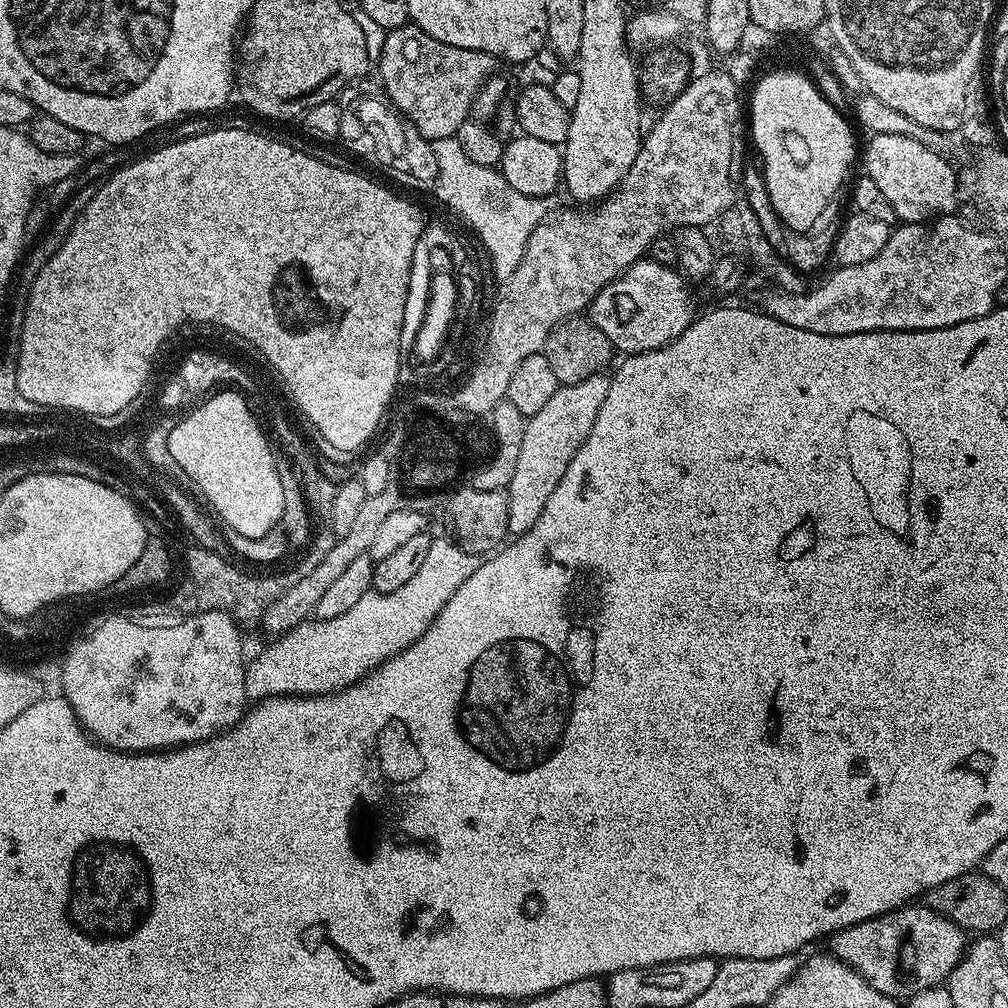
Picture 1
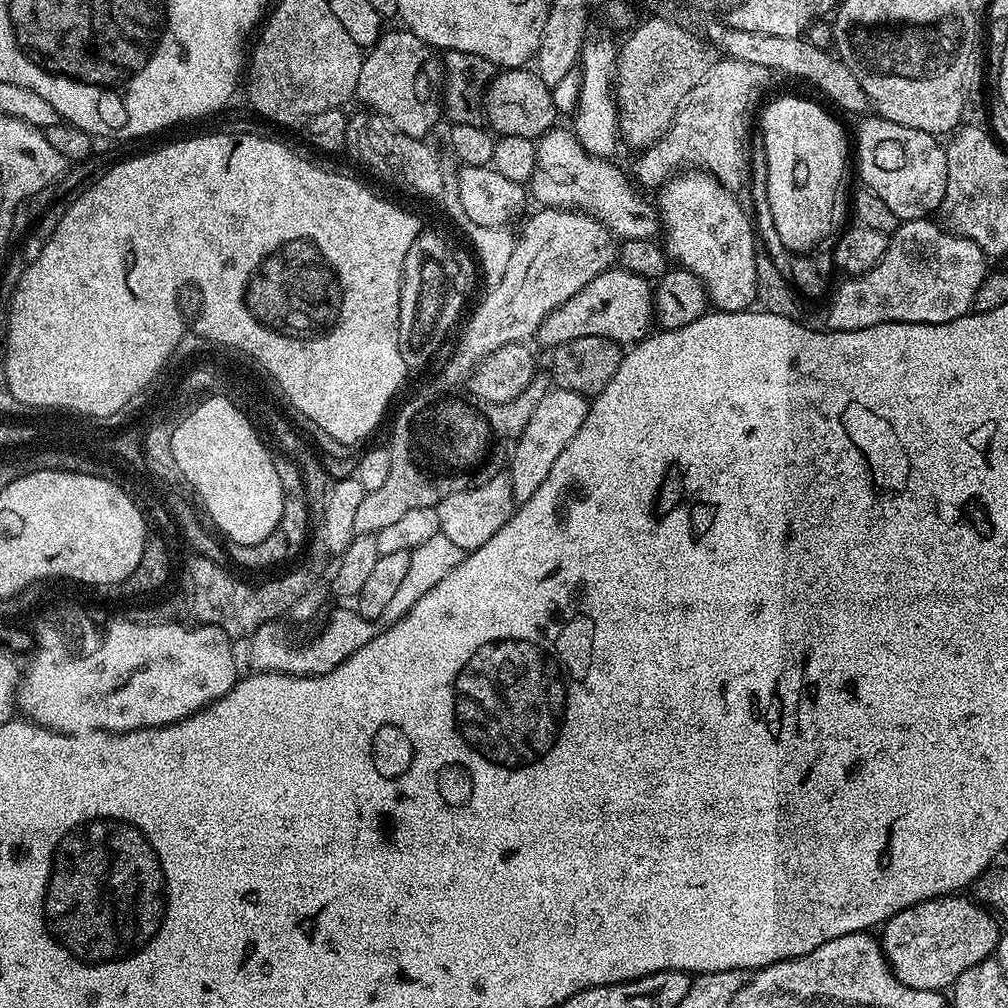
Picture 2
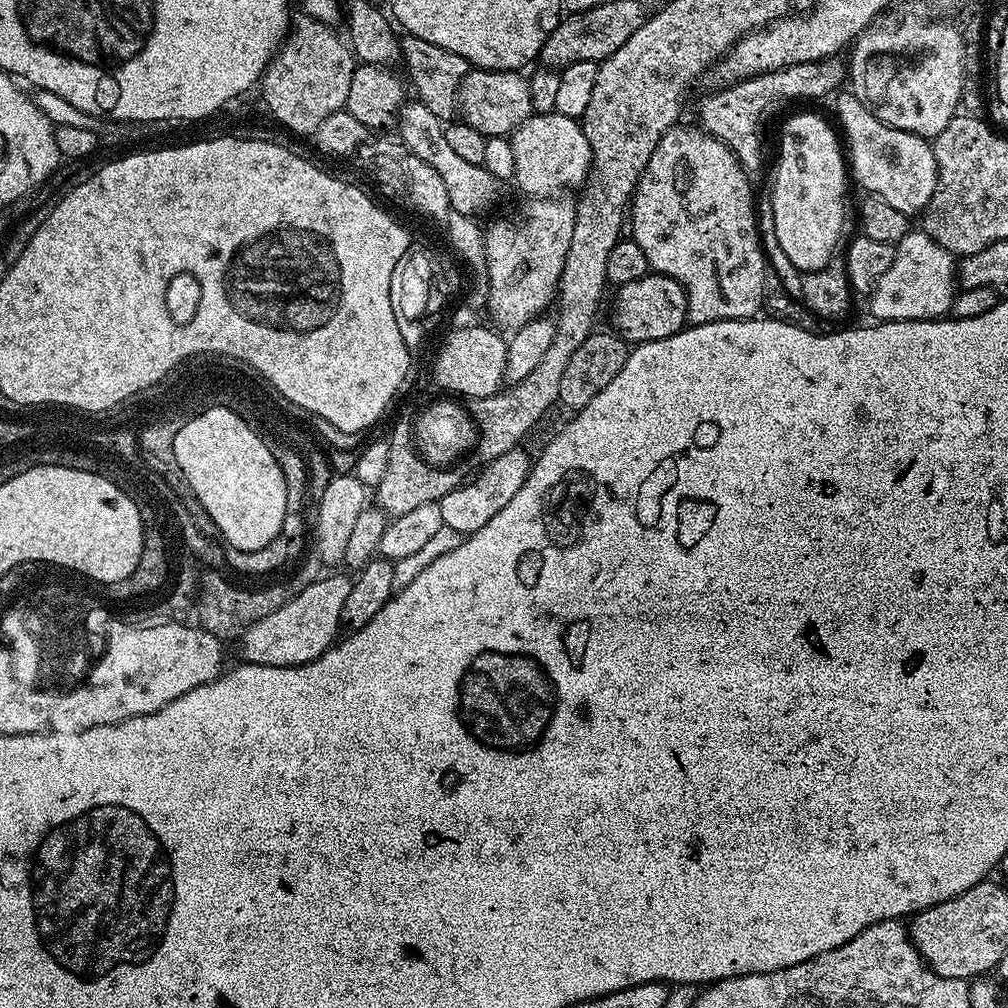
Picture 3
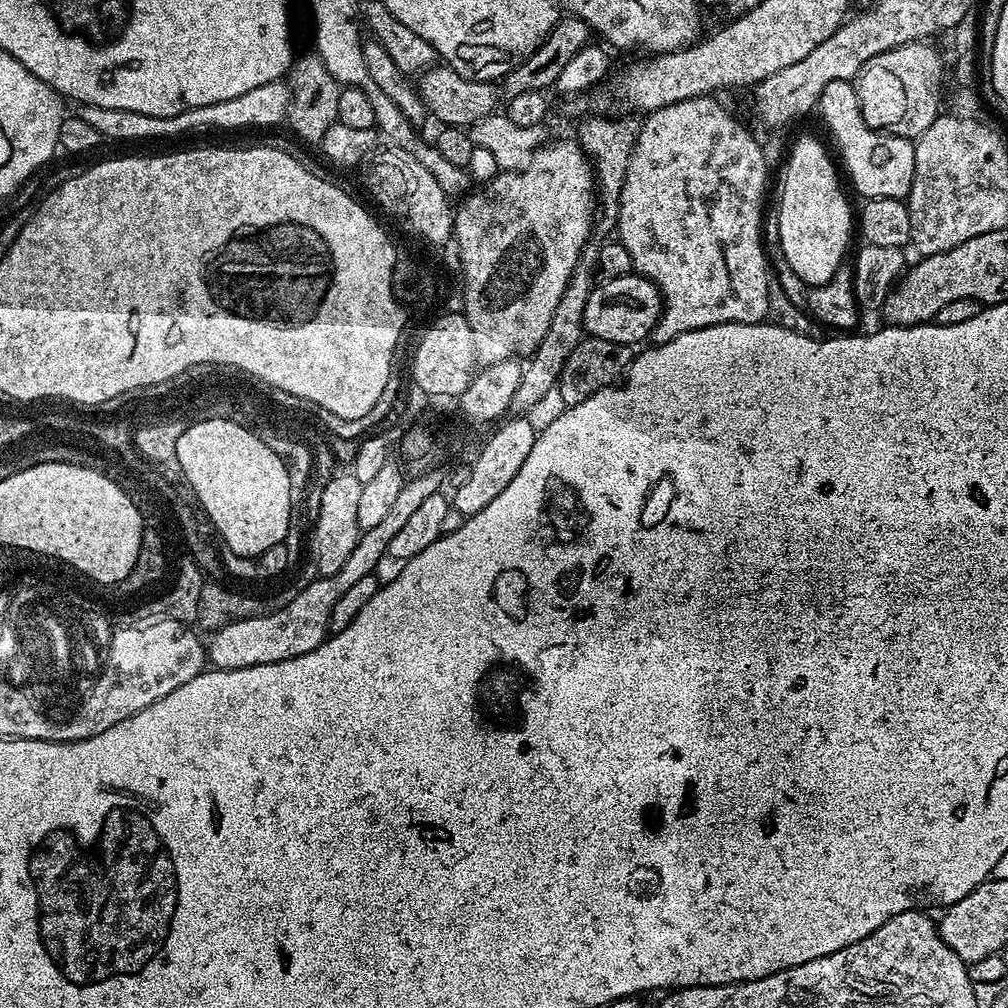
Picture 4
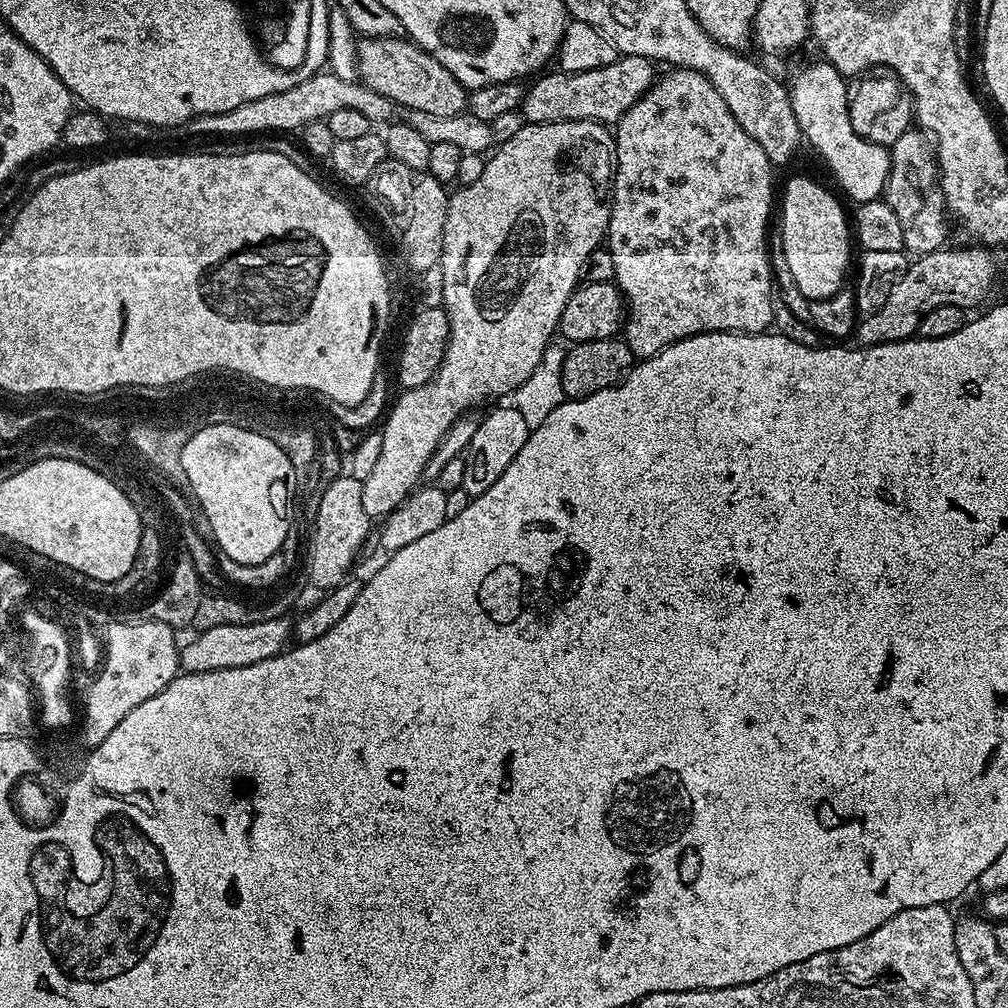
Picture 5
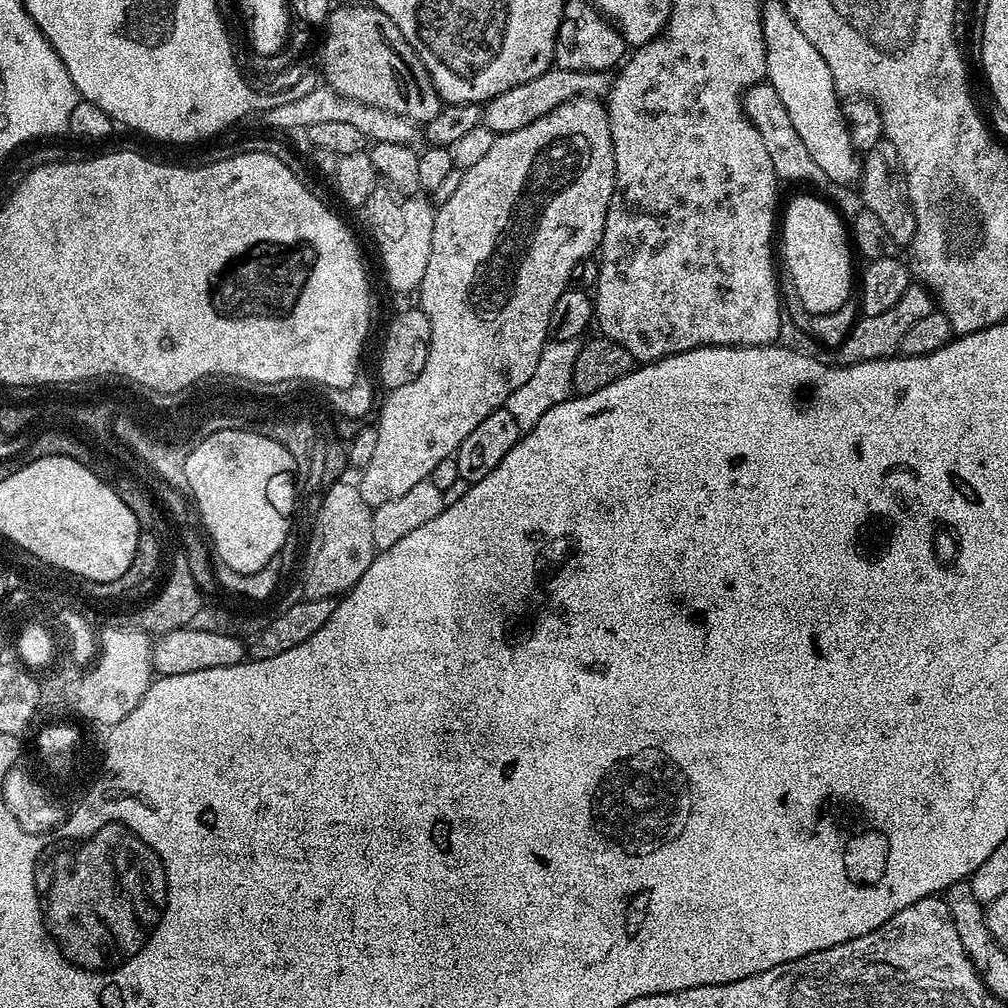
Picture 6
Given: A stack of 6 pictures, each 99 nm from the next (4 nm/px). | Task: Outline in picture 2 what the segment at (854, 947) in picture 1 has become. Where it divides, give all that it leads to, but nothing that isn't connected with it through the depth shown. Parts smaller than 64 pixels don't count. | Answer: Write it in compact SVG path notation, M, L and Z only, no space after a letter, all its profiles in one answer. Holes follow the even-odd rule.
M964 894L936 896L894 914L879 929L878 939L893 974L914 990L944 992L970 966L989 959L1002 931L997 917Z

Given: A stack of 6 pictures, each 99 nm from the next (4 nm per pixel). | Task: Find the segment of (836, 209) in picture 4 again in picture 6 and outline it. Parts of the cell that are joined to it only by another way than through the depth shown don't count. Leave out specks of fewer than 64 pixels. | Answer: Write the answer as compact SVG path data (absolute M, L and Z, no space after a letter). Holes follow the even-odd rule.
M796 196L782 212L782 228L784 224L784 264L788 267L788 276L792 279L791 291L798 294L802 306L810 310L810 314L830 314L843 304L849 303L854 296L854 272L852 276L853 249L850 247L850 232L840 221L840 216L824 200L816 196Z

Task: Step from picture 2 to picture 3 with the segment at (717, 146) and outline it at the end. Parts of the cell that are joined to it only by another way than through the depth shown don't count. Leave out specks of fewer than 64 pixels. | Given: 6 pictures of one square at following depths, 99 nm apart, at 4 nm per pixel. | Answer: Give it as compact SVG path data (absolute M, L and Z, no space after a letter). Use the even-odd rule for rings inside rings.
M829 58L802 62L717 87L717 92L710 93L700 104L699 127L717 136L740 159L745 172L755 174L764 164L764 123L791 100L820 100L827 92L835 93L846 80L845 65L843 68L838 61Z

